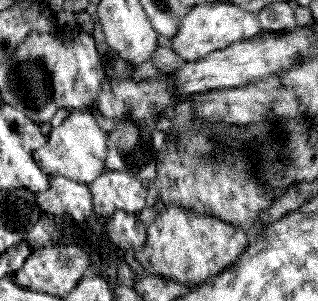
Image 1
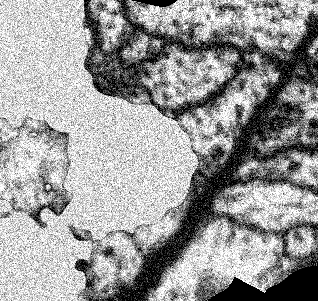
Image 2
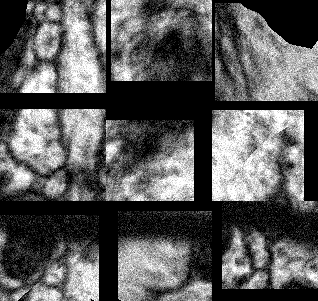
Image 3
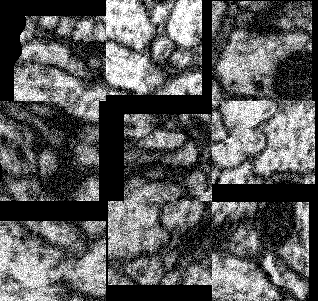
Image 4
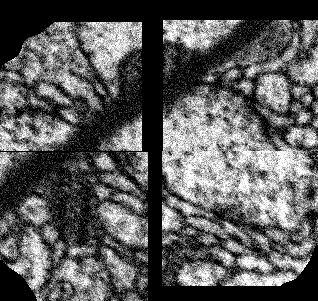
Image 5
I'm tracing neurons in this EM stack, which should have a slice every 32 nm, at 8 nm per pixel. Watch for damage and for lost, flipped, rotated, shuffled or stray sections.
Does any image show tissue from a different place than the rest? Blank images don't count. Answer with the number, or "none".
5

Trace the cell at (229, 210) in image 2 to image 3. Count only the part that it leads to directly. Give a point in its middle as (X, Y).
(81, 77)

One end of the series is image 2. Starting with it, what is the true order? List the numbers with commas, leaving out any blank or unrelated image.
2, 3, 1, 4

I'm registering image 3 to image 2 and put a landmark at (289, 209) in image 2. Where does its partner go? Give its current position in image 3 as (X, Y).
(74, 49)

